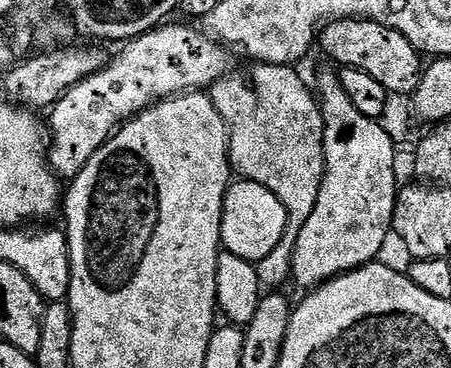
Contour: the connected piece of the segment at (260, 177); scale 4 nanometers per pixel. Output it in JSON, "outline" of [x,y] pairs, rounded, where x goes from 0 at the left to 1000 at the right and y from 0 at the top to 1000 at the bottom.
{"outline":[[[557,174],[550,190],[514,188],[463,239],[481,304],[503,340],[512,372],[512,448],[532,486],[594,516],[627,557],[636,595],[627,647],[588,696],[565,715],[576,780],[627,783],[647,753],[650,674],[676,598],[694,587],[703,522],[721,457],[716,421],[716,304],[701,258],[672,226],[661,188],[645,179]]]}

